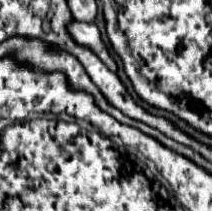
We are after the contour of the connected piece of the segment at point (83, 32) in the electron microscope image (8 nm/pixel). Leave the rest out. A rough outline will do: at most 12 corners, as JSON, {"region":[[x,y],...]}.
{"region":[[69,22],[67,32],[117,72],[117,64],[105,48],[99,28],[87,22]]}

